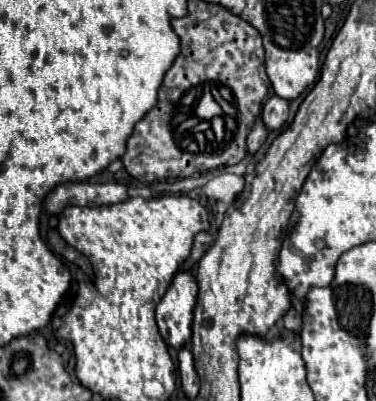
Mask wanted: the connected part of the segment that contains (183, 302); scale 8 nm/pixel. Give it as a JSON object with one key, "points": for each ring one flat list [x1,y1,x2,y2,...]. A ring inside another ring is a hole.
{"points":[[190,272,176,274,156,306,156,322,166,346,180,350,192,338,192,312,196,296,198,286,194,276]]}

